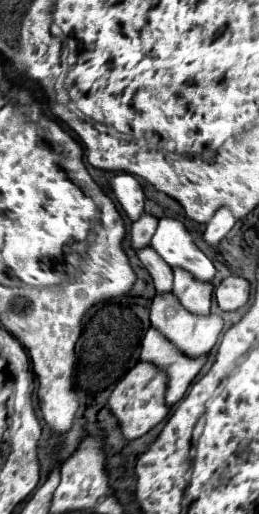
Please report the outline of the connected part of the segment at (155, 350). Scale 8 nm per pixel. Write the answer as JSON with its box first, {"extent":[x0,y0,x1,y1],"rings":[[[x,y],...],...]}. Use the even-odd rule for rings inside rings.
{"extent":[140,327,208,405],"rings":[[[150,327],[142,339],[140,361],[154,363],[158,369],[164,369],[170,377],[166,393],[168,405],[174,405],[184,397],[190,383],[206,365],[206,359],[208,353],[202,355],[202,359],[186,359],[186,355],[182,355],[182,351],[178,351],[172,343],[166,343],[166,339],[162,339],[162,335],[154,331],[154,327]]]}

